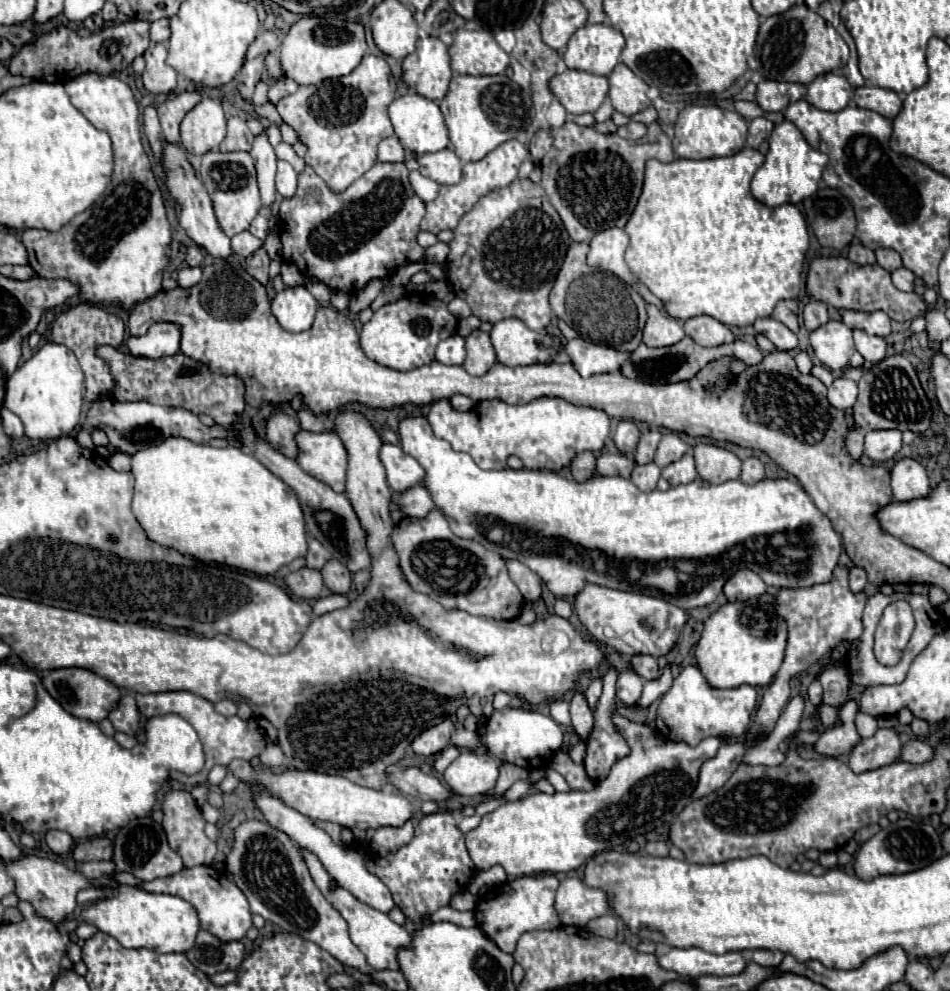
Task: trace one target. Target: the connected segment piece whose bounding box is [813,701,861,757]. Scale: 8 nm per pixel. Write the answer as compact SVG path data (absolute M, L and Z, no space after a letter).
M847 701L841 707L841 725L833 725L831 729L823 731L821 737L815 741L813 751L827 757L839 757L841 753L849 753L853 745L861 739L855 729L855 715L857 715L857 703Z

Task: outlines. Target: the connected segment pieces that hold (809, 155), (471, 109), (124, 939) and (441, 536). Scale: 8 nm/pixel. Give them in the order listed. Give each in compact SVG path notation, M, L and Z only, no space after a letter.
M783 121L775 125L771 133L765 163L757 169L751 181L751 195L767 207L777 207L783 203L801 203L805 197L811 197L811 193L815 193L825 165L827 155L813 149L791 121Z
M457 75L451 79L447 95L439 101L445 125L449 129L449 141L463 161L479 161L501 143L515 139L517 131L523 129L525 105L521 87L507 75Z
M119 885L115 897L99 899L87 905L77 919L64 921L59 925L62 933L75 931L79 923L95 925L99 931L115 937L125 949L151 949L157 953L185 953L195 943L199 921L195 921L195 909L181 897L165 893L149 893L131 885Z
M431 509L421 519L403 517L395 525L391 539L393 539L395 553L399 557L401 573L413 591L431 597L433 601L441 603L445 609L461 609L471 615L483 615L483 617L493 617L493 619L515 619L521 613L523 597L519 589L515 589L515 585L511 583L505 561L497 553L491 553L489 549L479 545L477 541L461 539L455 533L451 533L447 519L443 517L443 513L439 513L439 509Z

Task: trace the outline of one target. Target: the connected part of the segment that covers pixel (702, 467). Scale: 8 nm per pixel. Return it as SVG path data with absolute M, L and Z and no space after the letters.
M699 443L695 447L695 467L697 475L709 483L725 483L731 479L739 479L741 473L741 461L735 453L707 443Z

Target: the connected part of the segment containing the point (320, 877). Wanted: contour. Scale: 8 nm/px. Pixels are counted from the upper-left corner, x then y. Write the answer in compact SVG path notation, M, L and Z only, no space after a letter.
M303 849L303 857L307 861L307 867L311 871L313 881L317 883L317 887L327 895L327 899L339 909L339 913L345 917L345 921L349 923L349 933L351 933L351 941L365 953L367 963L375 969L375 971L383 971L383 969L399 969L397 963L397 949L403 945L411 943L411 933L405 931L401 925L393 923L385 913L361 903L357 897L353 897L349 891L345 891L343 887L337 887L335 891L329 889L329 873L323 869L323 865L319 865L319 859L313 853L307 853L307 849Z

